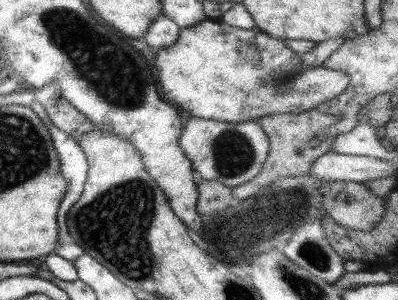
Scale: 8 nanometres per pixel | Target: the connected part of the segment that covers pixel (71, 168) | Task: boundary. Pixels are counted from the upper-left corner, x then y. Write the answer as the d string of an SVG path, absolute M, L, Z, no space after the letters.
M33 100L29 107L36 113L36 116L41 120L41 123L46 125L47 131L53 142L53 147L59 156L60 174L68 183L68 188L66 189L57 212L57 227L59 227L57 239L58 243L63 243L70 240L67 239L69 235L67 233L65 219L67 219L69 208L81 195L88 172L87 158L85 157L83 150L79 147L79 144L76 142L76 139L69 137L65 132L62 132L59 128L56 128L50 123L46 118L47 112L40 103Z

